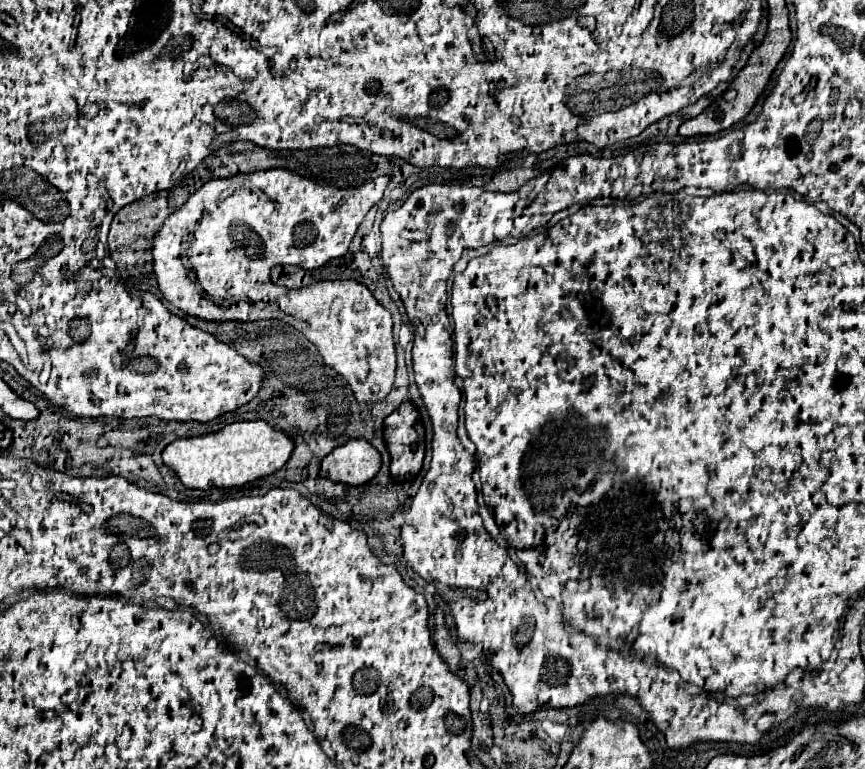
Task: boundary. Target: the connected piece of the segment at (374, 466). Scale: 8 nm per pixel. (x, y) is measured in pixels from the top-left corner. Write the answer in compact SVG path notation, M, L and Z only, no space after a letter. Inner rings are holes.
M349 440L321 462L319 476L347 486L363 486L379 468L381 456L367 440Z

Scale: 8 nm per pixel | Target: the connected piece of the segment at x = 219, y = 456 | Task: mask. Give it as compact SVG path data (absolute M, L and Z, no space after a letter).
M263 420L233 422L213 434L181 438L163 450L163 462L169 466L183 486L191 490L233 488L265 478L285 466L293 452L293 440L281 430L271 428Z

